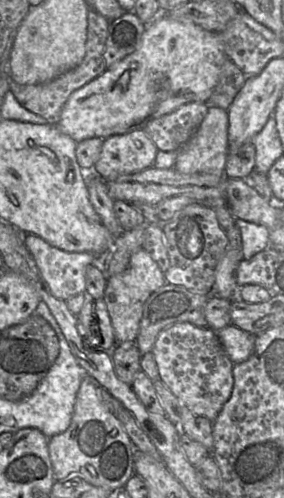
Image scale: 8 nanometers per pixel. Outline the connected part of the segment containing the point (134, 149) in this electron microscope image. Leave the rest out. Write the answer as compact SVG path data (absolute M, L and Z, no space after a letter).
M143 129L104 139L93 171L106 181L152 167L158 149Z

